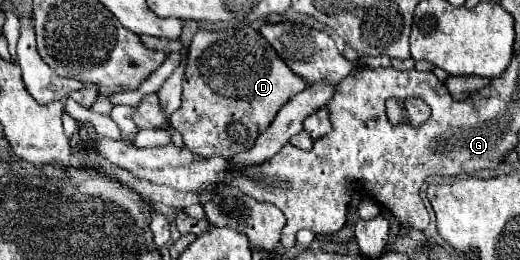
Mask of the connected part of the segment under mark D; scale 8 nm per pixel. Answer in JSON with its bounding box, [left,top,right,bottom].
[170,28,306,158]

